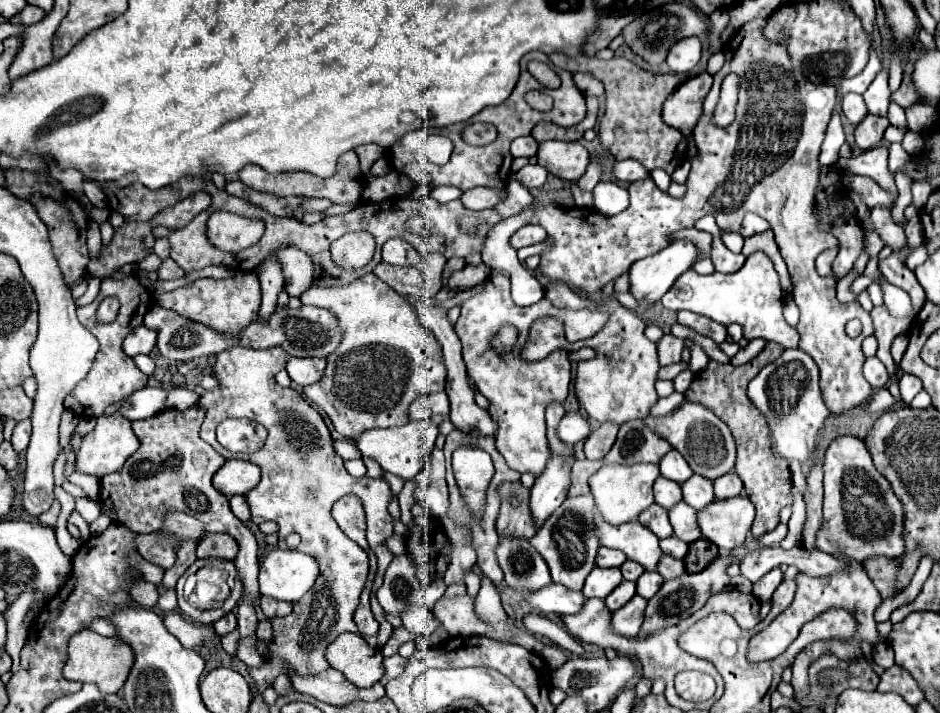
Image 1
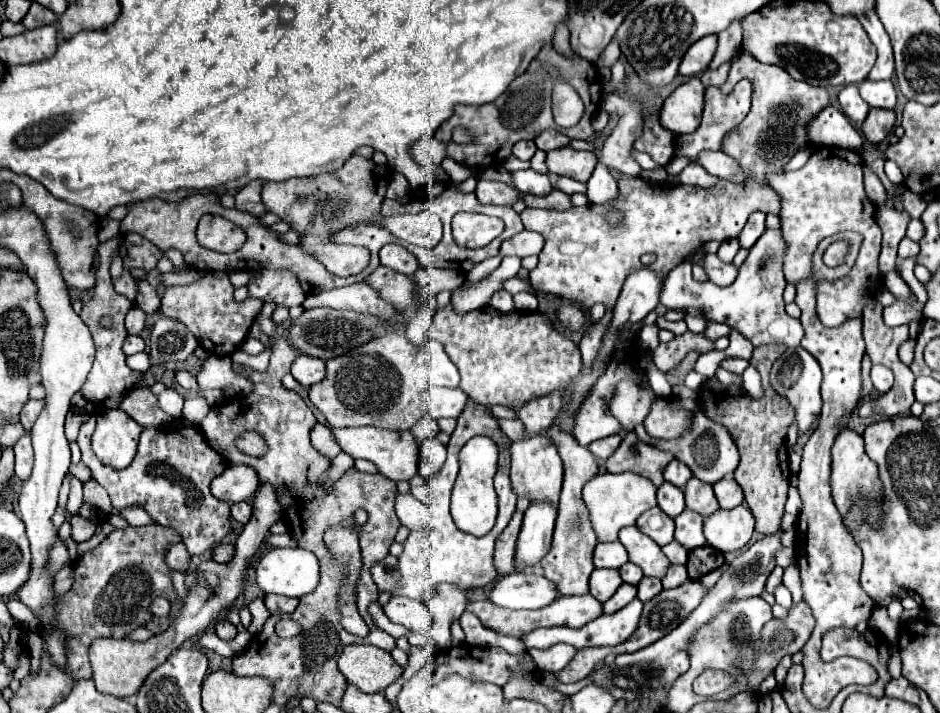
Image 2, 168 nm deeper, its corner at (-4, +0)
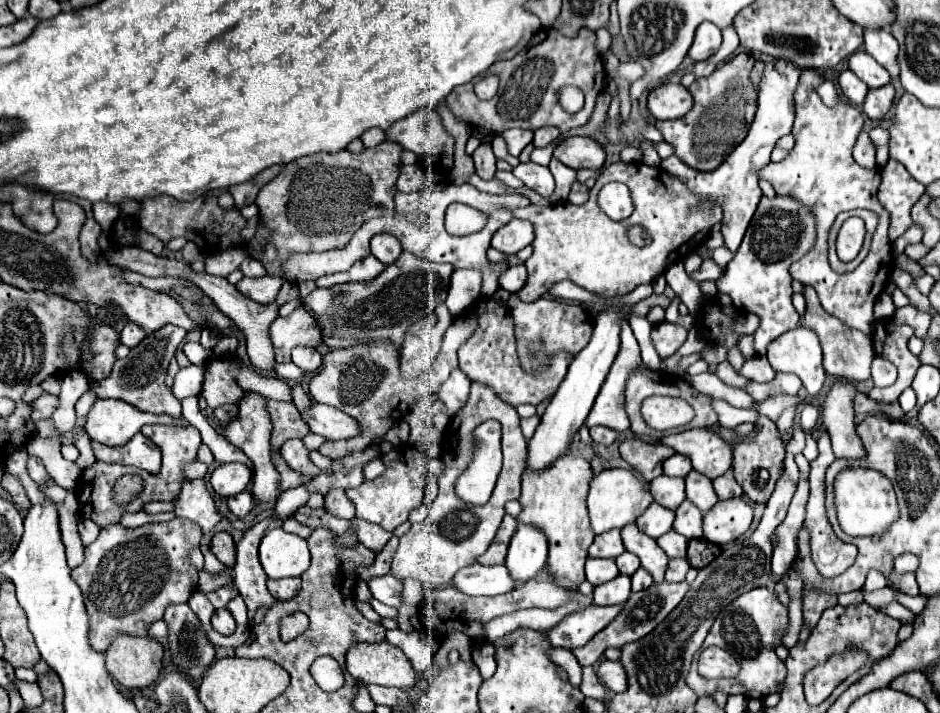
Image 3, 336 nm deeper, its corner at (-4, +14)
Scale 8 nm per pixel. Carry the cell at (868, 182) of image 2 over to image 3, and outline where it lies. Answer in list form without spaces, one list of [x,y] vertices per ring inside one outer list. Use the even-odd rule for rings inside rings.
[[[862,130],[856,140],[854,160],[864,168],[876,168],[876,144],[870,140],[866,130]]]

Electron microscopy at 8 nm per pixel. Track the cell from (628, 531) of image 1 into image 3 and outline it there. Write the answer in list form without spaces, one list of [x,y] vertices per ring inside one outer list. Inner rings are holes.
[[[636,524],[622,528],[622,540],[626,550],[640,558],[642,568],[652,576],[654,584],[660,584],[664,580],[668,558],[666,554],[662,554],[662,548],[656,544],[656,540],[642,534]]]

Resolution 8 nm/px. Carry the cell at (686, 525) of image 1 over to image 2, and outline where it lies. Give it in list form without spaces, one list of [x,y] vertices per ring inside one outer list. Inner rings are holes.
[[[686,508],[680,516],[674,518],[674,522],[676,522],[676,540],[682,546],[694,550],[706,544],[706,538],[702,534],[702,516],[698,516],[698,512]]]

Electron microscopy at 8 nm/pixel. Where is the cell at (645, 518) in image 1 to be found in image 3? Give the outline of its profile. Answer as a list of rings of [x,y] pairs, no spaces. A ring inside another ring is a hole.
[[[652,502],[646,512],[636,520],[636,526],[648,534],[650,538],[660,538],[662,534],[666,534],[672,528],[674,522],[674,512],[662,508],[660,504]]]

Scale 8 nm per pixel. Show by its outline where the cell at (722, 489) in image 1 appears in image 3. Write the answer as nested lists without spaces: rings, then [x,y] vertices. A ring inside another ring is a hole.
[[[726,472],[724,476],[714,480],[714,490],[718,494],[720,500],[728,500],[728,498],[740,498],[742,496],[742,488],[738,486],[738,482],[734,480],[732,472]]]

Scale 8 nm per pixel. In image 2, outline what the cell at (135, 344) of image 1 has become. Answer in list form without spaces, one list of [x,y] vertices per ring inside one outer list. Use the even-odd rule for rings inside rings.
[[[128,336],[126,342],[124,342],[124,354],[130,356],[130,354],[136,354],[136,352],[144,352],[146,344],[142,340],[142,336]]]

